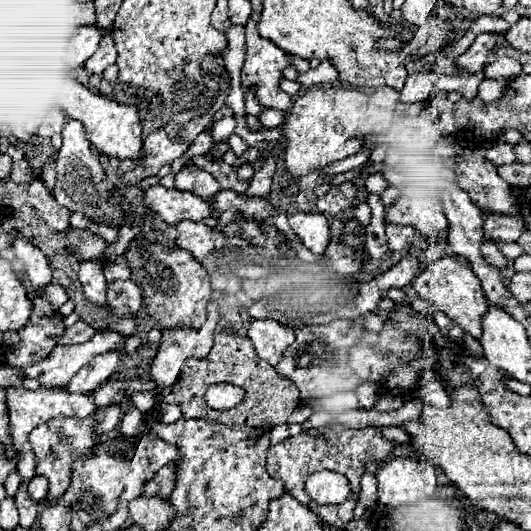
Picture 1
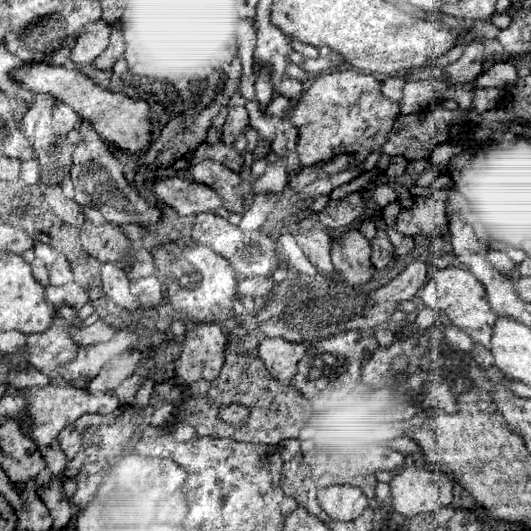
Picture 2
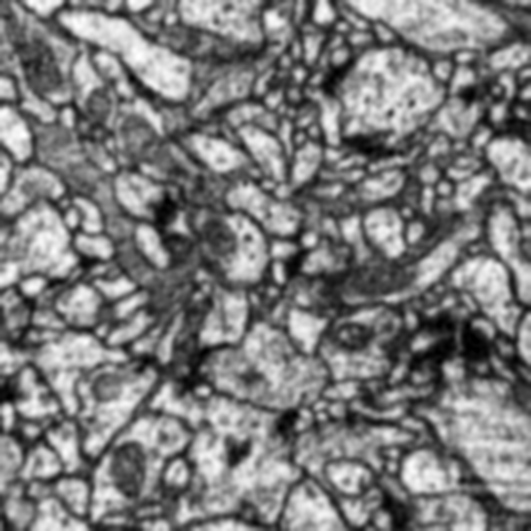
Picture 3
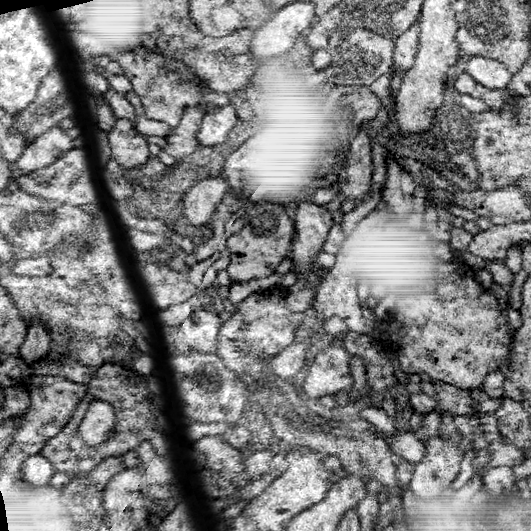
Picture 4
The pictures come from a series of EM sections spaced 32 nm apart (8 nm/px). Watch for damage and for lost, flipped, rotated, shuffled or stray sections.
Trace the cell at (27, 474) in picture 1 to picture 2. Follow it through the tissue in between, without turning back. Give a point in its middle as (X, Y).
(50, 409)

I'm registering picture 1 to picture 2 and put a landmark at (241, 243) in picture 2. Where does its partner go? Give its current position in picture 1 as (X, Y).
(223, 252)

